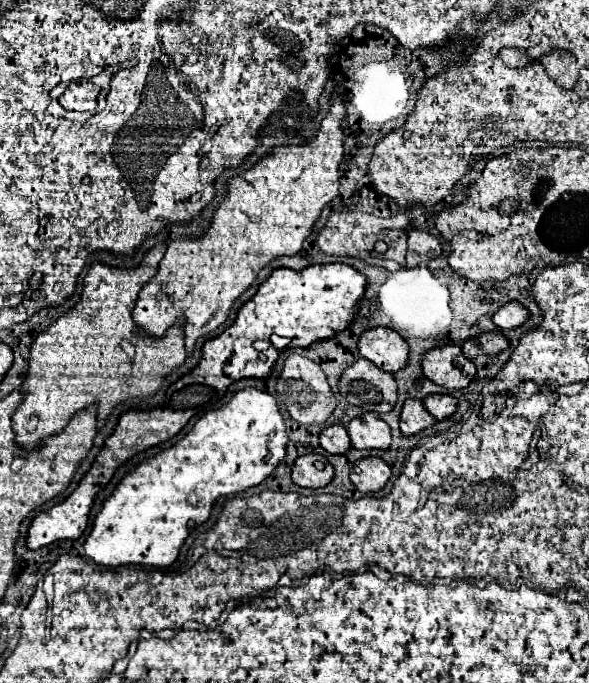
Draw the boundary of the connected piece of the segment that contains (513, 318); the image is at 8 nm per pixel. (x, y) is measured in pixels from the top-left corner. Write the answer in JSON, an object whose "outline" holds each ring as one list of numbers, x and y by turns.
{"outline":[[511,301,507,303,505,307,501,307,495,315,493,315,493,323,499,325,501,329,517,329,517,327,523,327,529,319,529,311,517,303,517,301]]}

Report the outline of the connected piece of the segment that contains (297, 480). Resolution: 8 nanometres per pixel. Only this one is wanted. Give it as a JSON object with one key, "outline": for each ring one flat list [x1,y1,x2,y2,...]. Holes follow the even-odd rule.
{"outline":[[309,453,309,455,303,455,295,461,293,465,293,483,299,485,299,487,309,487,309,489,319,489,319,487,325,487,333,481,333,465,323,457,323,455,317,455,317,453],[317,463,325,463,323,469,317,467]]}

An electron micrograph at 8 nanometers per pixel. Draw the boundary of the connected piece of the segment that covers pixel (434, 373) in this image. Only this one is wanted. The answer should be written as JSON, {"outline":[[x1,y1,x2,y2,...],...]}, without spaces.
{"outline":[[445,345,425,353,423,373,427,373,427,379,433,383,451,391,459,391,477,377,477,367,463,355,461,347]]}

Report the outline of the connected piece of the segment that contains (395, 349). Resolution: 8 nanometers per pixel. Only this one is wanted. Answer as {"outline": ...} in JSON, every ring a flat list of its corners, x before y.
{"outline":[[369,329,359,339,359,351,365,359,387,373,397,373,407,365,409,347,393,329]]}

